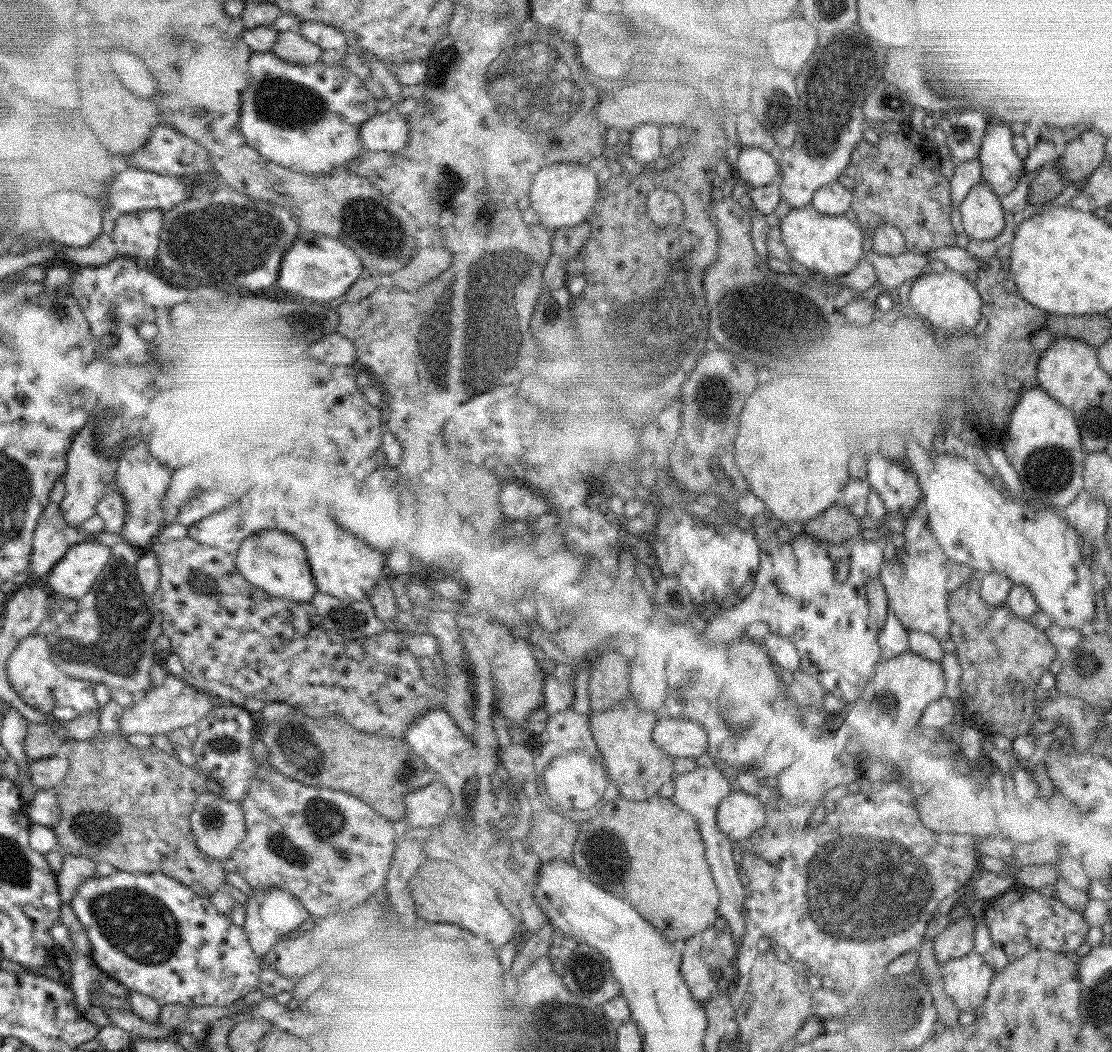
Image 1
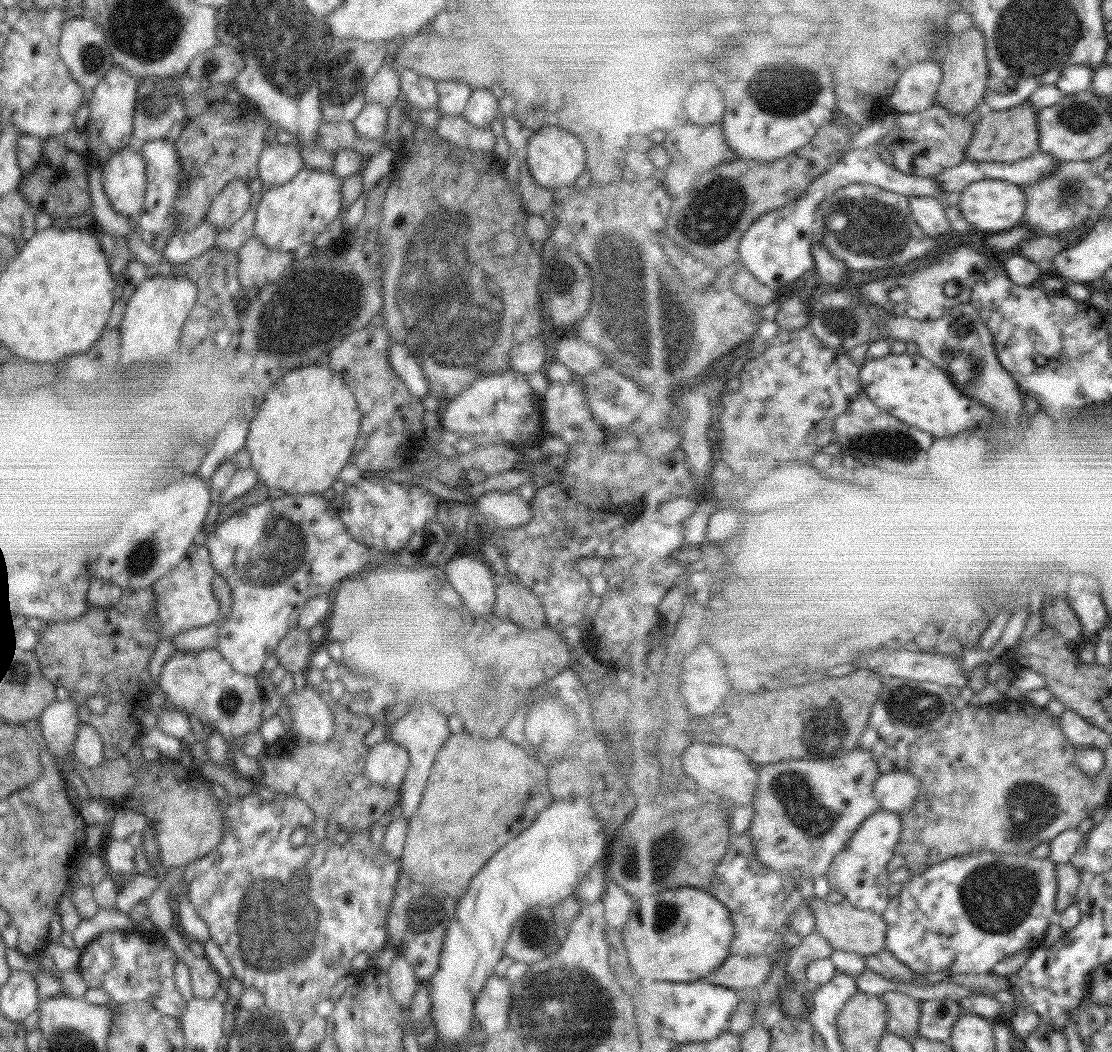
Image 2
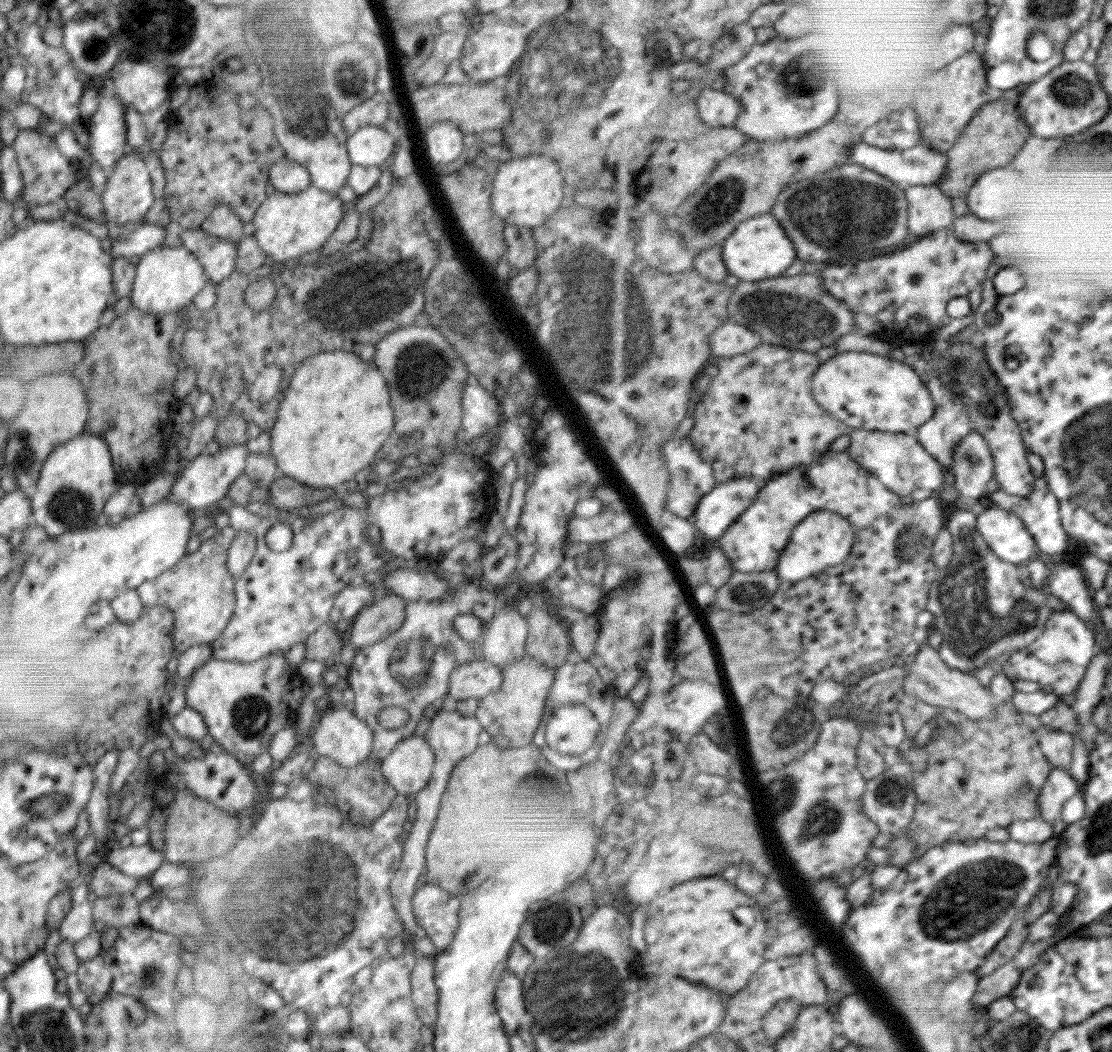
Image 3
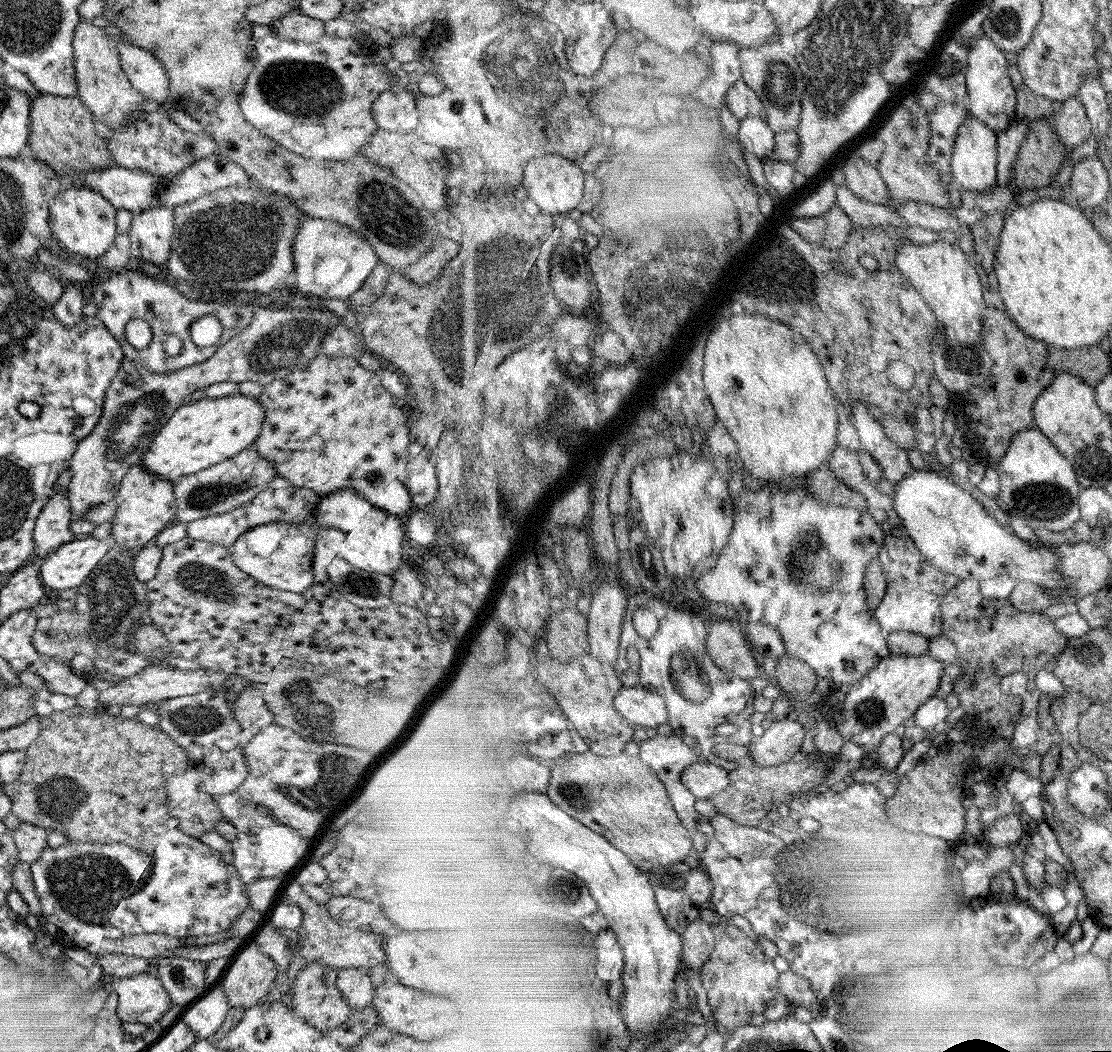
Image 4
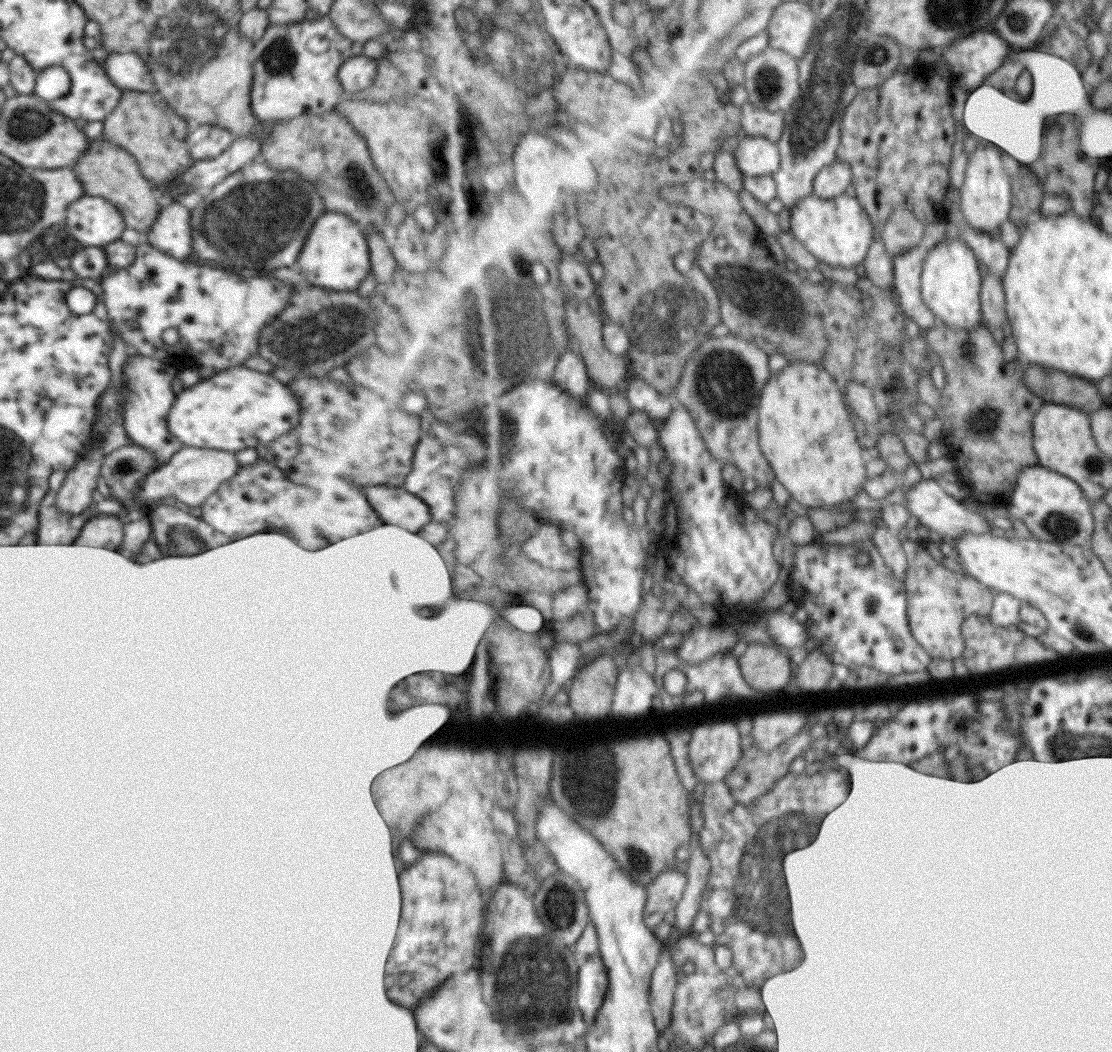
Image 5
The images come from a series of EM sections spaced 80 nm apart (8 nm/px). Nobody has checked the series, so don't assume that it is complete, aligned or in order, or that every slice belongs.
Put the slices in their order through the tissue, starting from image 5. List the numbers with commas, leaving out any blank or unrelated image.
5, 3, 1, 4, 2

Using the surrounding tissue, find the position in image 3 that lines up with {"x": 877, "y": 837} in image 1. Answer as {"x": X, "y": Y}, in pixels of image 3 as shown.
{"x": 279, "y": 850}

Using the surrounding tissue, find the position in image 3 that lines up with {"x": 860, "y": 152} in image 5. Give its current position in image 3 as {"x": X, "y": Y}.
{"x": 261, "y": 155}

